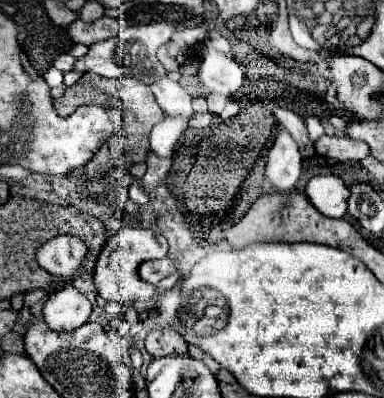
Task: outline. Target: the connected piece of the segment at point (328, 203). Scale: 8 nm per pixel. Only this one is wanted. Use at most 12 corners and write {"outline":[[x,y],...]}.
{"outline":[[315,176],[305,196],[329,218],[343,218],[349,188],[339,176]]}

